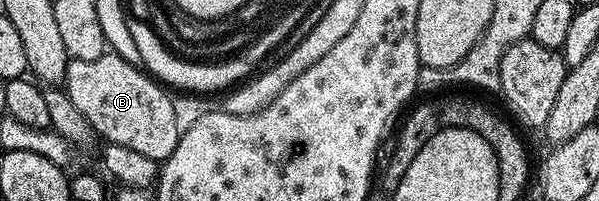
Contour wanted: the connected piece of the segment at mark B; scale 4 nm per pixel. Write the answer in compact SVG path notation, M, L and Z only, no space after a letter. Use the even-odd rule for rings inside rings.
M114 53L97 57L97 61L89 64L91 79L83 71L86 70L81 69L80 64L68 62L65 87L68 92L74 93L73 98L79 104L81 114L85 121L89 121L96 136L107 143L125 145L156 161L168 159L173 149L177 149L181 134L173 117L172 96L146 71L129 65L129 61ZM78 87L83 91L76 93ZM90 99L91 107L87 104Z

